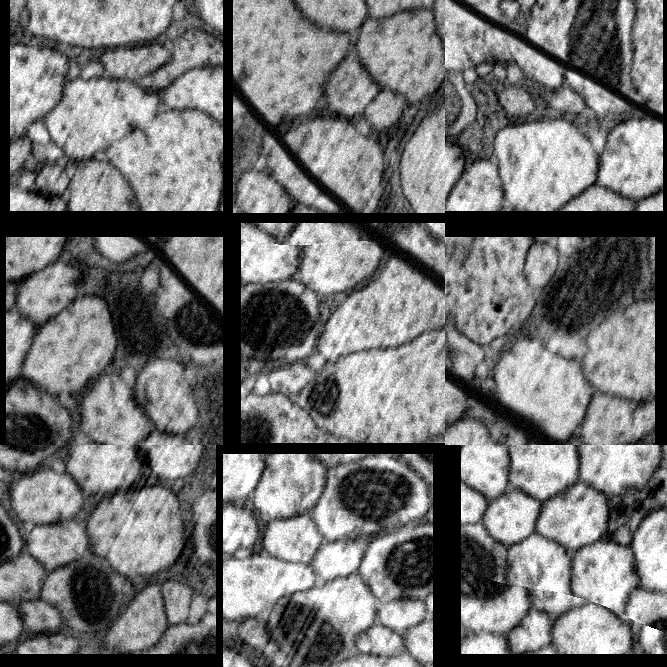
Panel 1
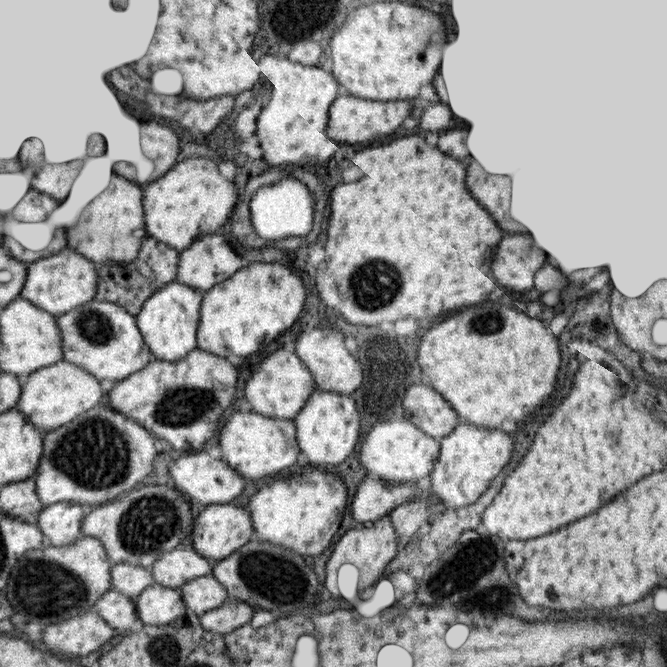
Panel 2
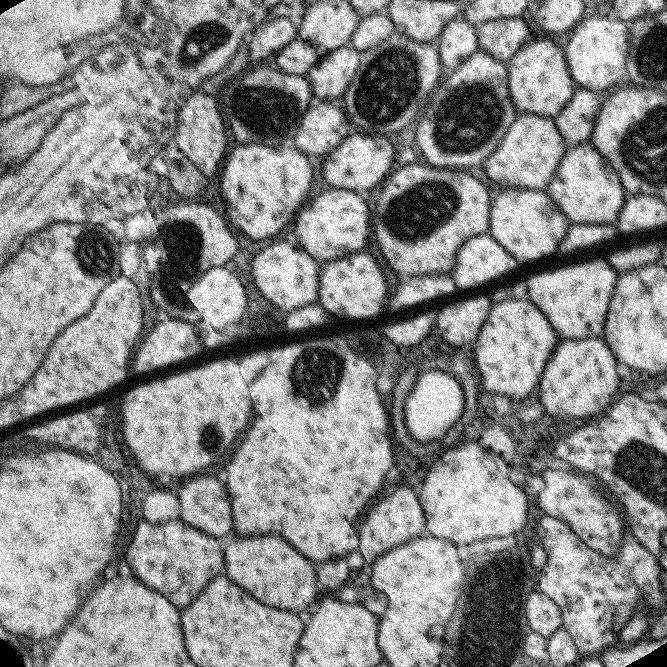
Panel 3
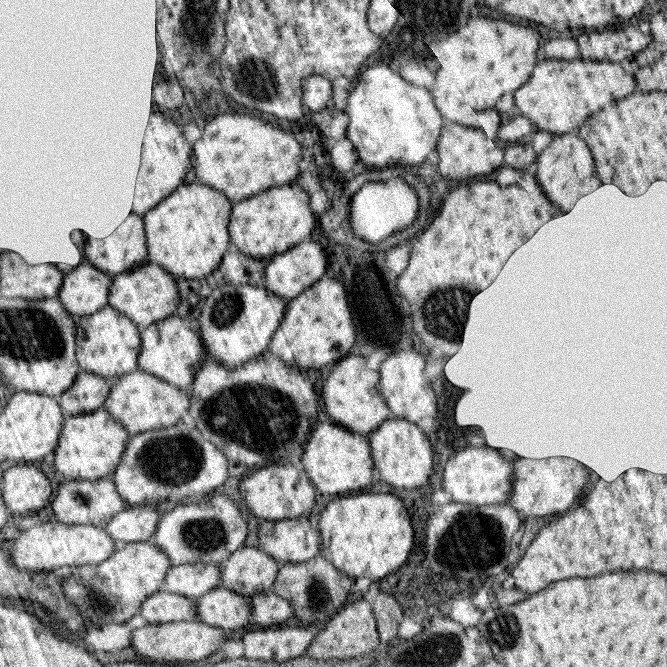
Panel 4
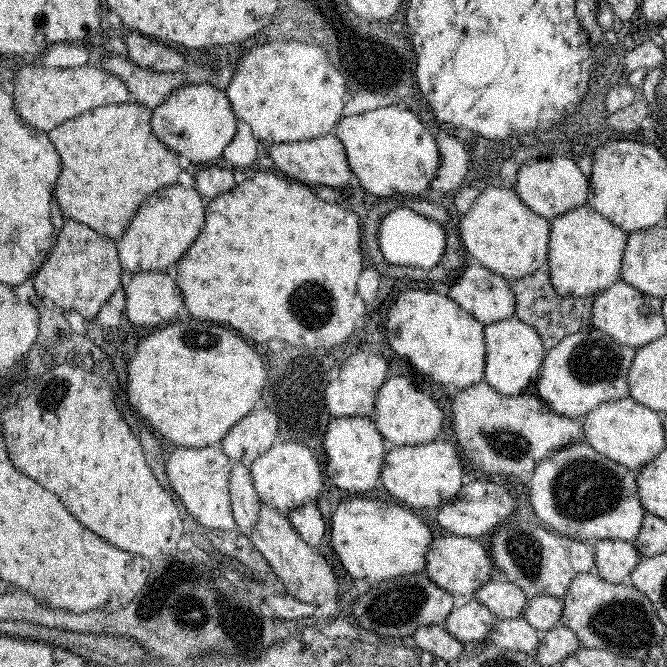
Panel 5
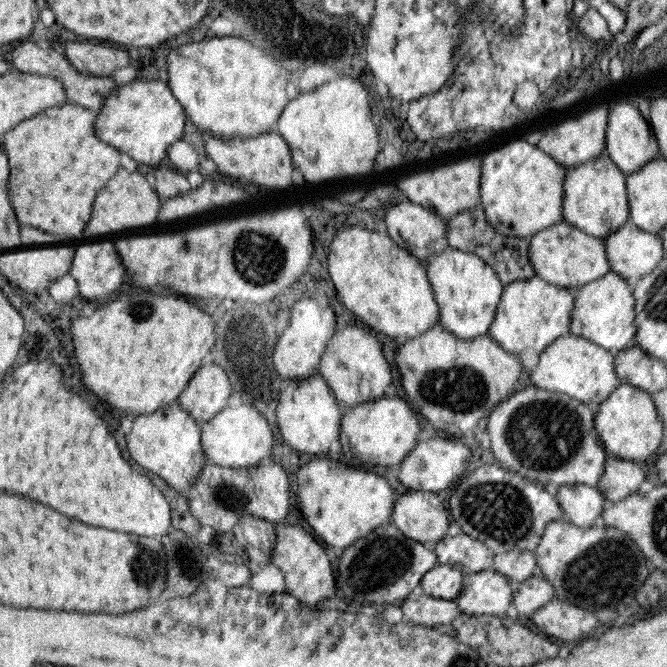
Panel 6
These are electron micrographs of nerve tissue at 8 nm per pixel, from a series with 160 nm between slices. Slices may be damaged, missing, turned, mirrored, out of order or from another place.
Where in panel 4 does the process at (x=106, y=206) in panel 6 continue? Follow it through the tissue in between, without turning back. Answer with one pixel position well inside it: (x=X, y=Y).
(x=565, y=170)

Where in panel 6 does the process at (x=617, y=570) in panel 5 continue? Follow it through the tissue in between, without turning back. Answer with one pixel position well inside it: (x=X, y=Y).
(x=583, y=505)

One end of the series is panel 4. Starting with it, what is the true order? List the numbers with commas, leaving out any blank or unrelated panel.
4, 1, 3, 6, 2, 5

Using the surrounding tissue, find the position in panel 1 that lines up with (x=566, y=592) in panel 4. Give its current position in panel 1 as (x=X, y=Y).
(x=372, y=365)

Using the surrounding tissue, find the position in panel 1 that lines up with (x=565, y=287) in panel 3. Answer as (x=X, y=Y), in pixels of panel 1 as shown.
(x=619, y=452)

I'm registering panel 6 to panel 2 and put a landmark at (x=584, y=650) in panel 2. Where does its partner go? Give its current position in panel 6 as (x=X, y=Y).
(x=70, y=651)

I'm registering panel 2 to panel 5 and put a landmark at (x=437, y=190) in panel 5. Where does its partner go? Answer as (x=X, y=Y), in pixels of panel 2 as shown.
(x=246, y=167)

